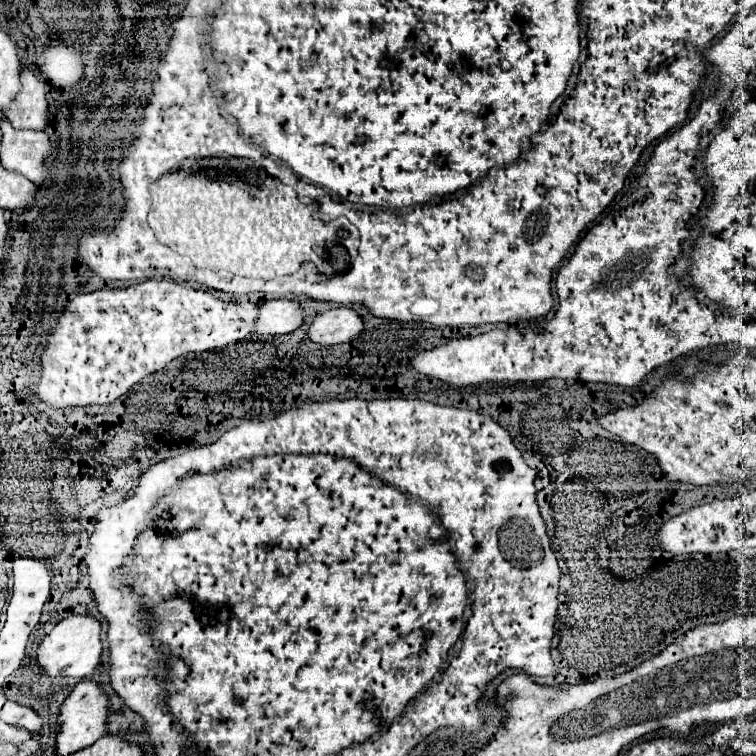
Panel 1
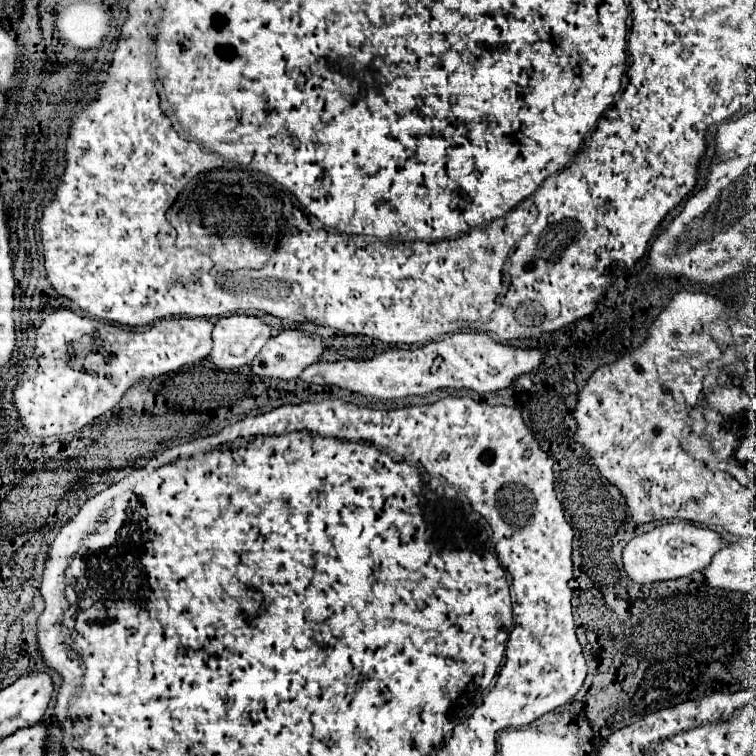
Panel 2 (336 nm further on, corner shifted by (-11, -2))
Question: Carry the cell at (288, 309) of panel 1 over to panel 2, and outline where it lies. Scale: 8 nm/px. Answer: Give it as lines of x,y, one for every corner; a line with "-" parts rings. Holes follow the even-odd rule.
225,316
217,320
211,338
211,362
219,370
233,370
251,364
271,338
271,328
257,316

